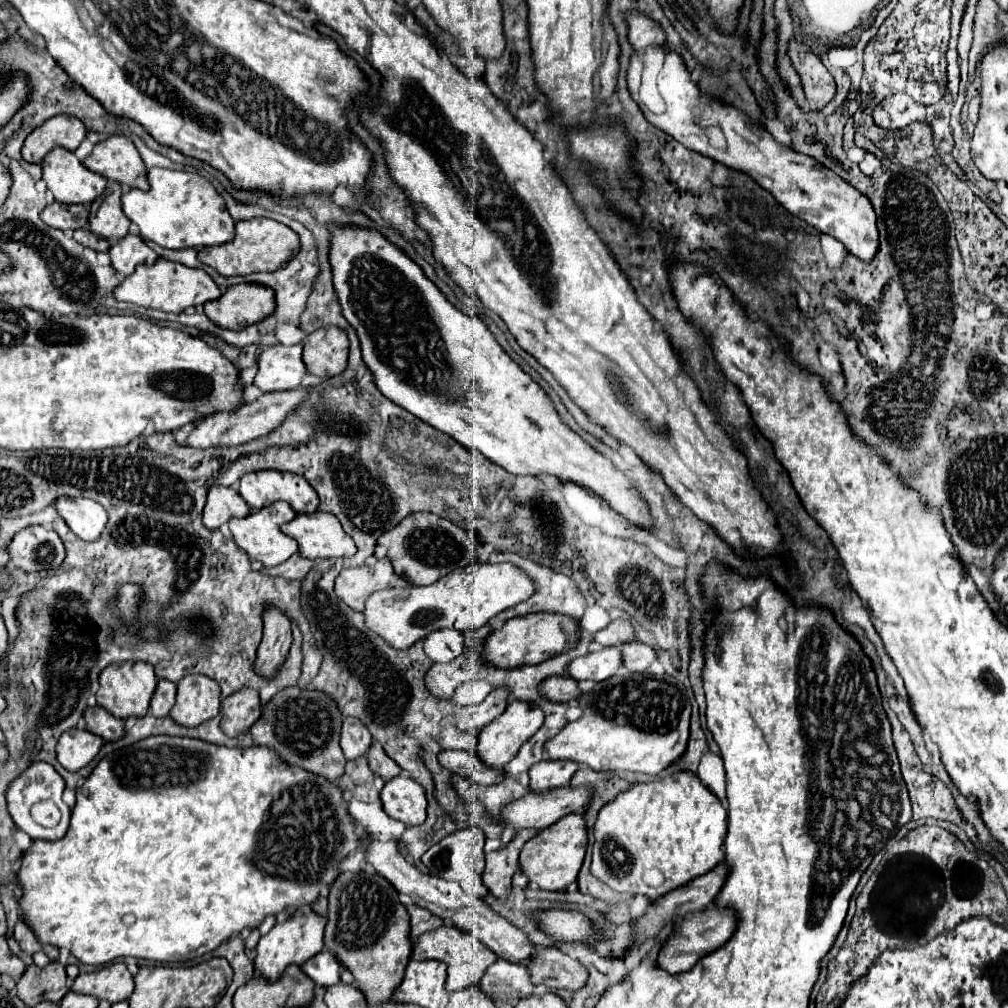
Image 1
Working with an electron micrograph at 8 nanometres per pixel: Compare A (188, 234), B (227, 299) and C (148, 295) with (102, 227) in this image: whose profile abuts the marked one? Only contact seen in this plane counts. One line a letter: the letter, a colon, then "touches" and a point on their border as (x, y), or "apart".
A: touches (122, 207)
B: apart
C: apart

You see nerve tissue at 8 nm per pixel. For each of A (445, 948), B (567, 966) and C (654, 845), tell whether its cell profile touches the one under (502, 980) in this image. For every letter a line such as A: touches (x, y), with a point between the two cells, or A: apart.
A: touches (486, 970)
B: touches (529, 974)
C: apart

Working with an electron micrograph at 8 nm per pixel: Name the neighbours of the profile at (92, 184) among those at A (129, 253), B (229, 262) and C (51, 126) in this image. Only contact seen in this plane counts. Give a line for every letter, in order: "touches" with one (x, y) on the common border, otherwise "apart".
A: apart
B: apart
C: touches (55, 148)

